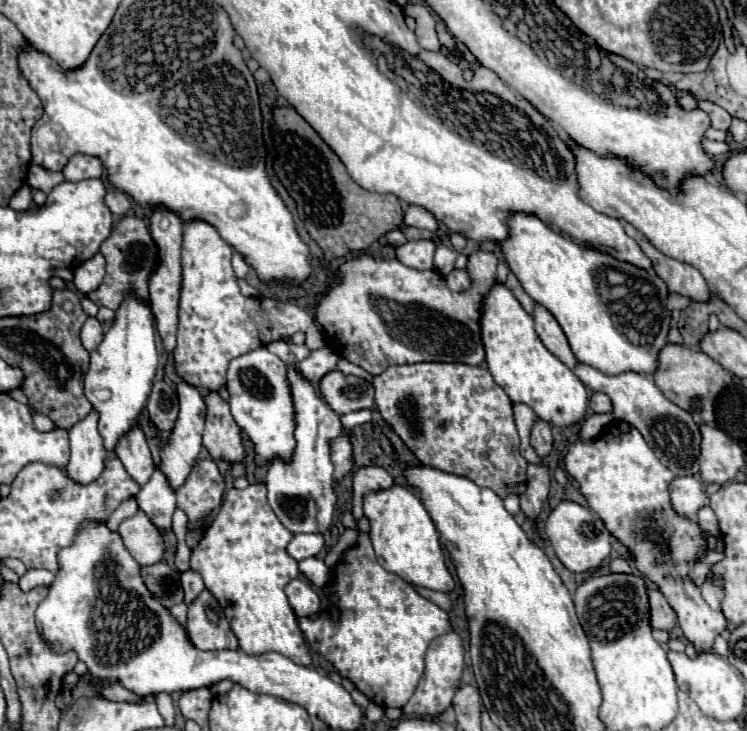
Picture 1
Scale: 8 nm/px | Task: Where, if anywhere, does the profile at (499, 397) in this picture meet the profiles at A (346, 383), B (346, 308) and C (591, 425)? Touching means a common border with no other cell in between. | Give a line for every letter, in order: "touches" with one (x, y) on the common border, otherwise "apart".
A: touches (374, 394)
B: touches (428, 361)
C: apart

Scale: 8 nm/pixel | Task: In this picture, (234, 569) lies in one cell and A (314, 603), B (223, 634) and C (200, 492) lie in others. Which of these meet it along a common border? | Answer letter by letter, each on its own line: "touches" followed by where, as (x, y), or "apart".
A: touches (287, 596)
B: touches (224, 615)
C: touches (222, 498)

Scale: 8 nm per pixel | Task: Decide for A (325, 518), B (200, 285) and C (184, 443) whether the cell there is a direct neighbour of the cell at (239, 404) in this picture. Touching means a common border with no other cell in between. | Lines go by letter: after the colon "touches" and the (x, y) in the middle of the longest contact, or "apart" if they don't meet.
A: touches (293, 420)
B: touches (238, 356)
C: apart

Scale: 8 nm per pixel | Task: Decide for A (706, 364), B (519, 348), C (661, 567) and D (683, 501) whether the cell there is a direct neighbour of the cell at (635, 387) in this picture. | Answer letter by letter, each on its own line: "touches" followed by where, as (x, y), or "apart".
A: touches (674, 402)
B: touches (581, 381)
C: touches (648, 445)
D: touches (687, 475)

